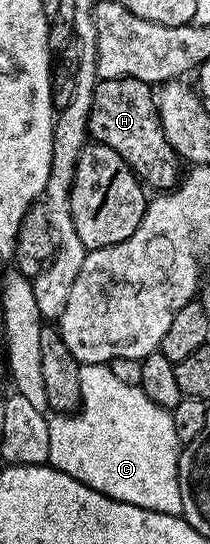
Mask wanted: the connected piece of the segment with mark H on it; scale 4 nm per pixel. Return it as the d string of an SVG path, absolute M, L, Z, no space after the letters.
M139 78L99 79L94 90L89 118L90 137L96 143L111 146L111 150L119 153L142 177L153 176L179 160L165 137L157 102L154 89Z

